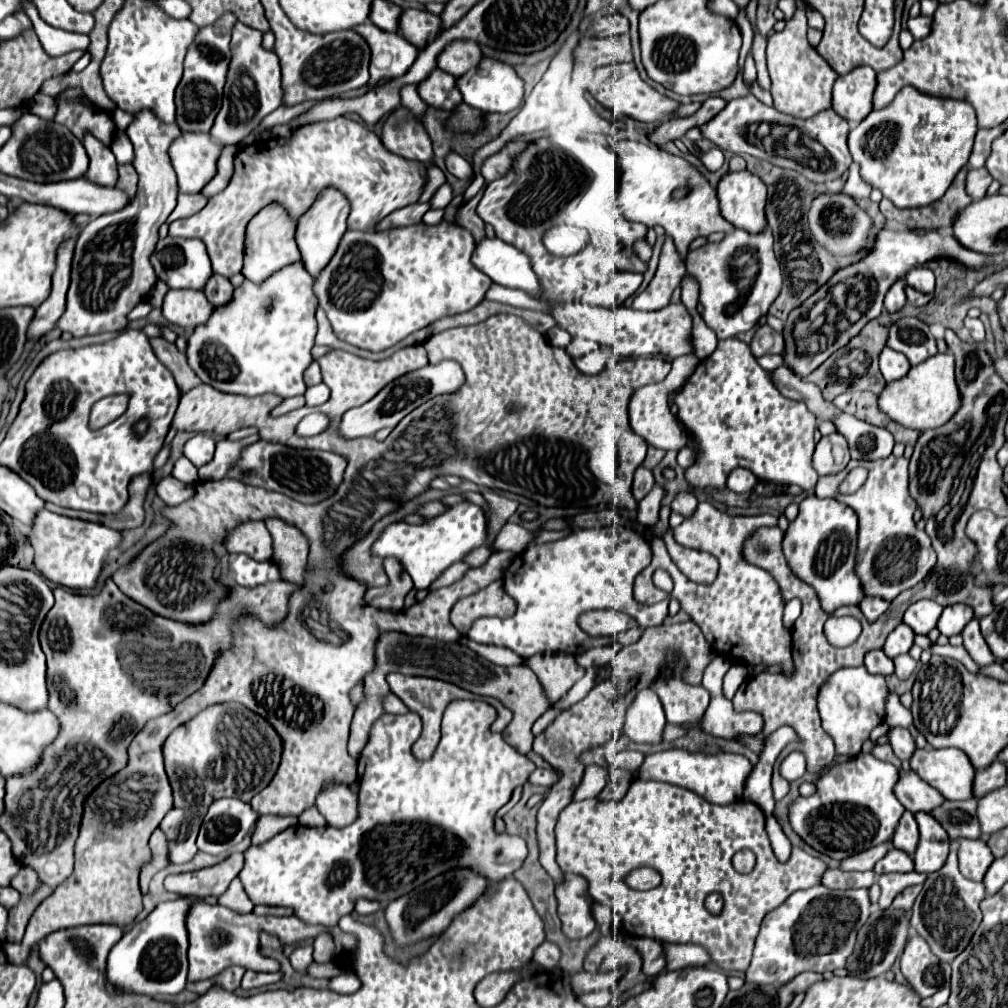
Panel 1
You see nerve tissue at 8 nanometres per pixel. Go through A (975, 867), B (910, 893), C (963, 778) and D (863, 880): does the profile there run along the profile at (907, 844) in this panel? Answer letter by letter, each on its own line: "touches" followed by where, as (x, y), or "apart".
A: apart
B: apart
C: apart
D: apart

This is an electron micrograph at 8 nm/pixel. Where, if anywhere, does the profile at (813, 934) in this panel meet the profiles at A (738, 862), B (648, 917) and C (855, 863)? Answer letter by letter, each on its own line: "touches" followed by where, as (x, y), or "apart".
A: apart
B: touches (770, 911)
C: apart

